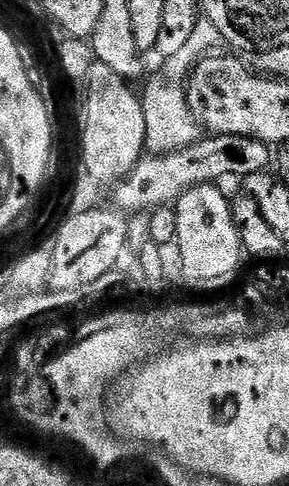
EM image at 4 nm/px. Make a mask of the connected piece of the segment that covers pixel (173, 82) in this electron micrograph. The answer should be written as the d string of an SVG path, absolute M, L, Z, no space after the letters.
M200 18L194 27L194 32L187 39L187 43L180 47L170 57L162 60L162 74L156 72L148 80L144 92L142 88L142 99L144 101L144 113L146 114L146 128L148 138L144 143L145 149L152 154L163 154L165 152L176 152L180 148L190 146L196 140L201 139L202 129L197 124L194 114L188 105L188 93L186 81L192 75L192 69L196 63L209 55L215 44L221 43L220 31L214 22L206 18Z

